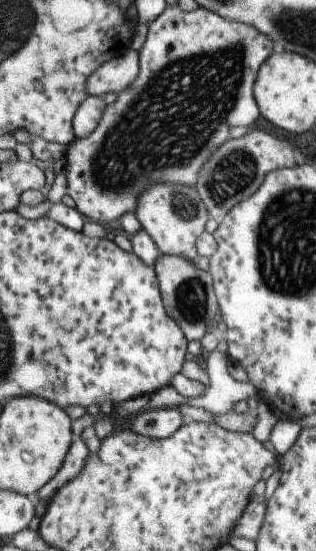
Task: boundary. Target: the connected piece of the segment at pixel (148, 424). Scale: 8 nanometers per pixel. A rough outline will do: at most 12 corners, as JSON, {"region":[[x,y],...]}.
{"region":[[176,407],[137,415],[131,429],[151,438],[173,436],[186,420]]}

